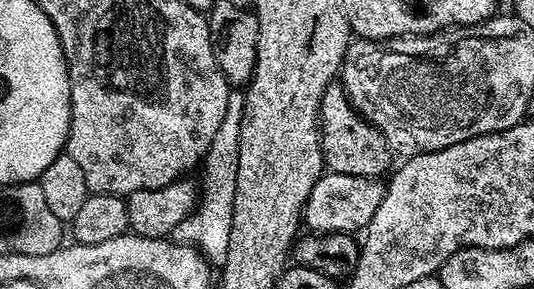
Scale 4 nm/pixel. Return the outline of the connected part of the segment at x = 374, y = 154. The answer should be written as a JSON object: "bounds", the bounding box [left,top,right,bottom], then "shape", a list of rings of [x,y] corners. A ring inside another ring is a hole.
{"bounds":[320,83,394,179],"shape":[[[340,83],[328,85],[322,95],[320,146],[324,152],[325,166],[334,173],[378,179],[389,172],[390,161],[394,159],[385,136],[352,108]]]}

